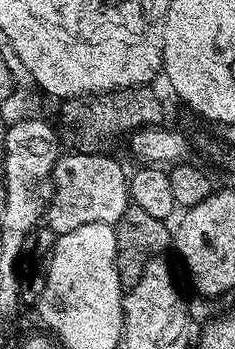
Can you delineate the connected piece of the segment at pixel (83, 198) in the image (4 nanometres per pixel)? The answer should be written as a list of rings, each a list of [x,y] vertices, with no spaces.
[[[60,154],[50,177],[50,198],[46,204],[45,225],[56,235],[69,233],[80,225],[94,223],[118,223],[127,212],[129,175],[111,155],[67,155]]]

